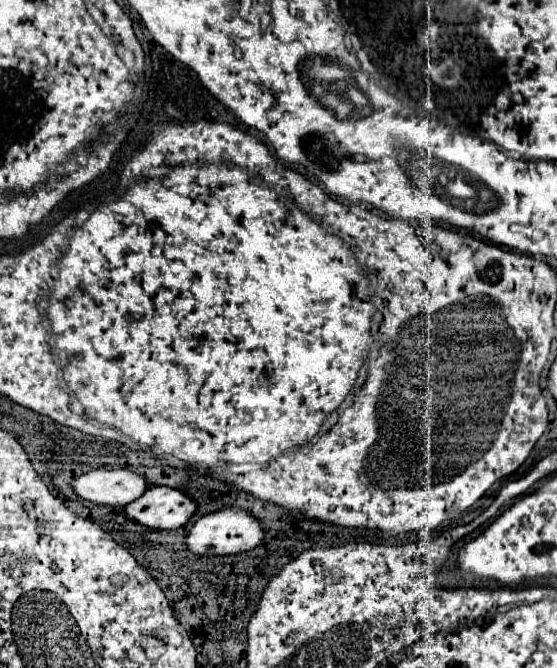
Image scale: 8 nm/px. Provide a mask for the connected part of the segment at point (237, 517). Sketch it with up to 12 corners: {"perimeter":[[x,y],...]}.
{"perimeter":[[246,509],[200,517],[186,545],[230,555],[260,545],[266,531]]}

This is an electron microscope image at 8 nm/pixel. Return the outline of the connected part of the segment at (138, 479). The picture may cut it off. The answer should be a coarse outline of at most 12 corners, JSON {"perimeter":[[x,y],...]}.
{"perimeter":[[94,469],[72,481],[78,497],[126,505],[148,489],[144,475]]}

